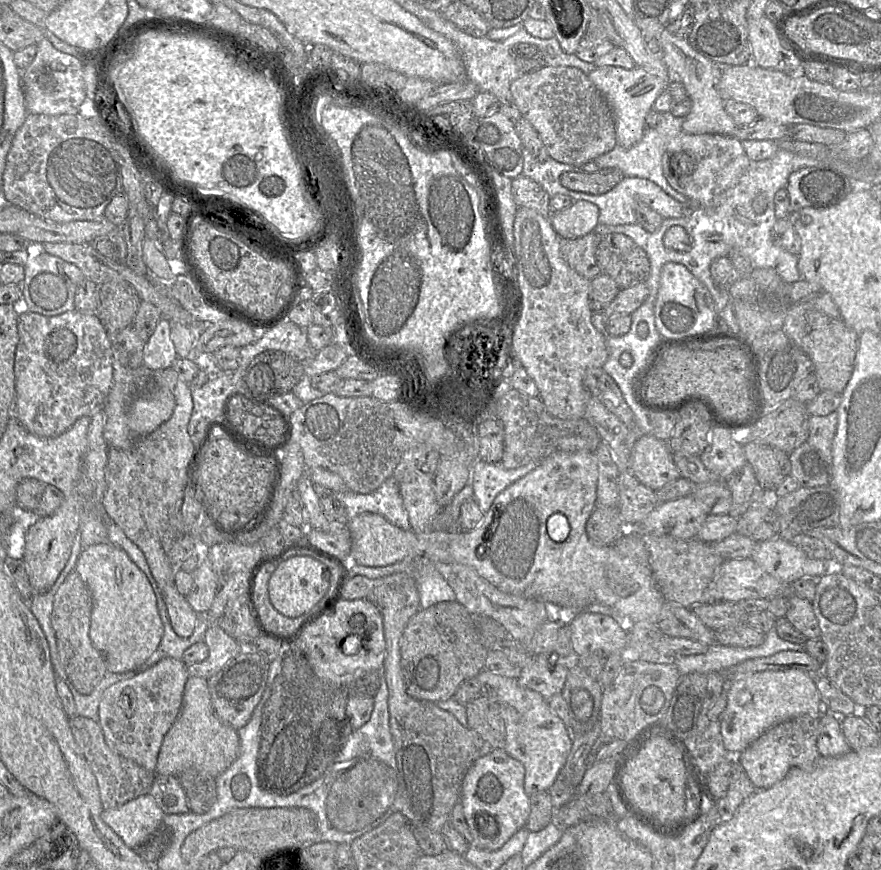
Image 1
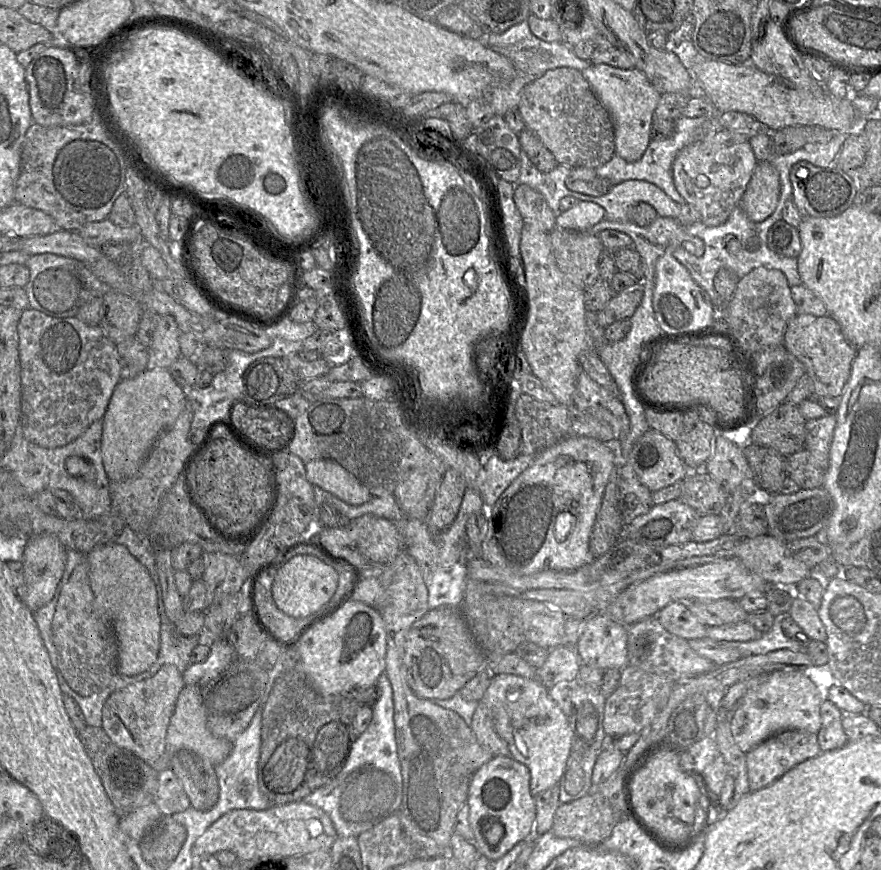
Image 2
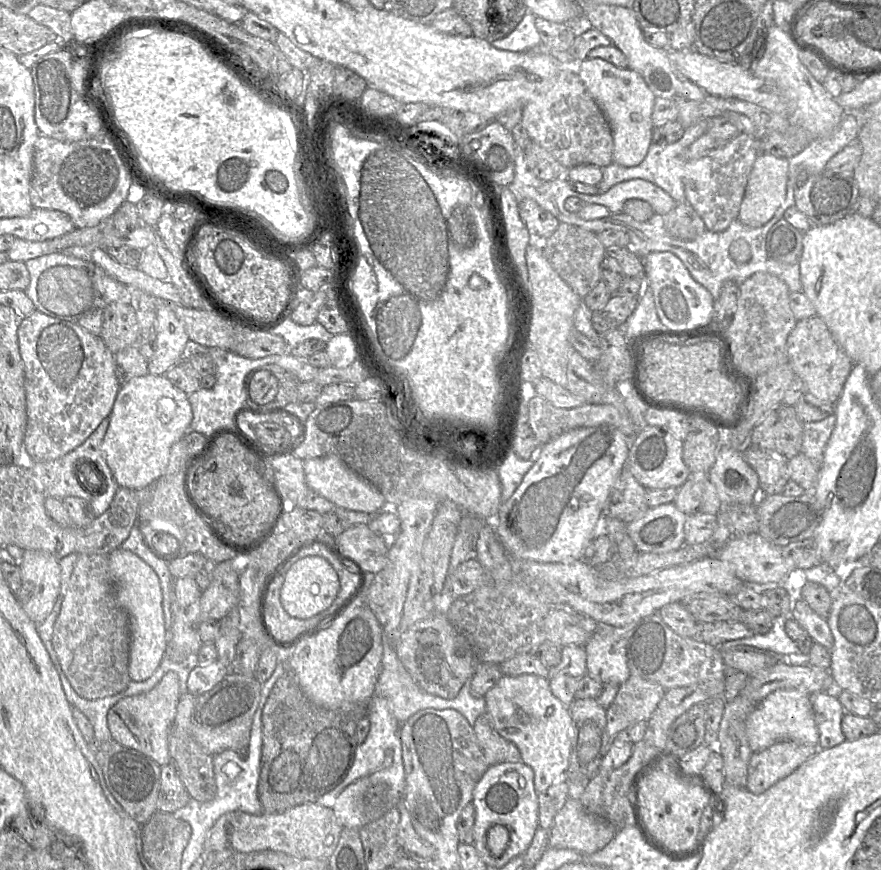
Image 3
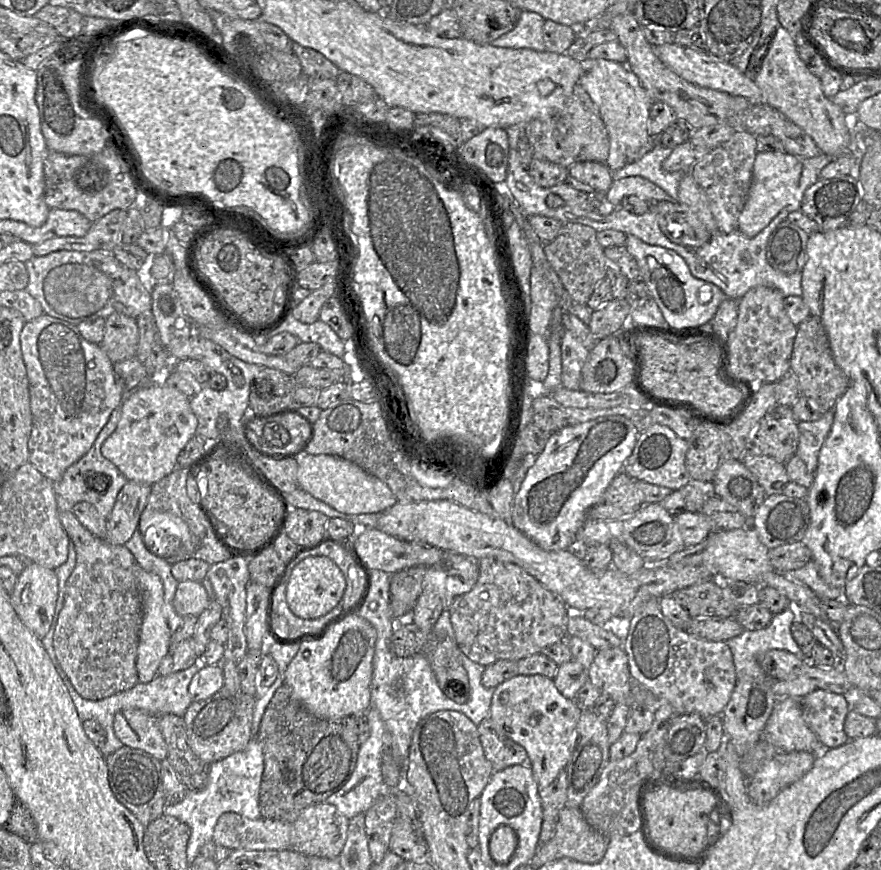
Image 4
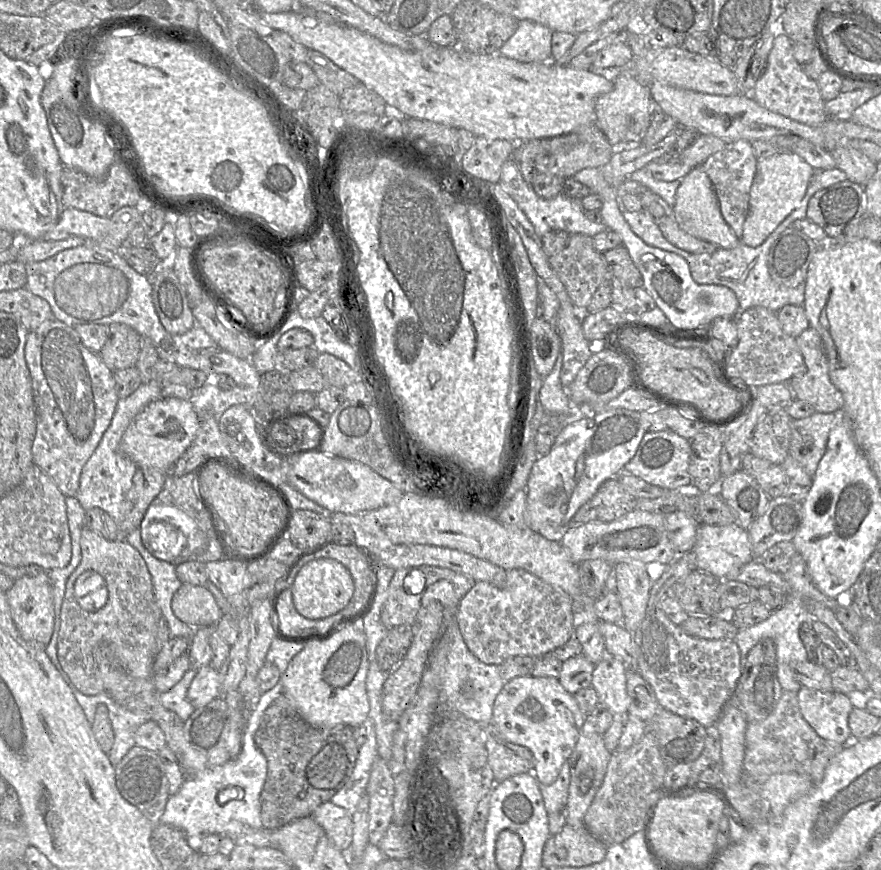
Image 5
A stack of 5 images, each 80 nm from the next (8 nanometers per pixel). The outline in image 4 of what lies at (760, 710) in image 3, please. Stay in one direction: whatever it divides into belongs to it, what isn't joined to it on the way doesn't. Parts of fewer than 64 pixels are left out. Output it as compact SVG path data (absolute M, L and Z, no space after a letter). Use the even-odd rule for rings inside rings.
M778 697L764 727L762 738L772 744L779 753L808 751L820 754L830 749L825 748L816 734L808 727L803 719L800 700L793 697Z

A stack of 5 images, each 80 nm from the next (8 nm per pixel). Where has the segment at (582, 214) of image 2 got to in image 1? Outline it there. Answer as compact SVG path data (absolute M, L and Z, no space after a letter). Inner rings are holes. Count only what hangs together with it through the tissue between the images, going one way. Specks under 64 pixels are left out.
M580 200L567 209L551 214L550 223L560 238L576 239L594 231L598 225L598 216L596 205Z

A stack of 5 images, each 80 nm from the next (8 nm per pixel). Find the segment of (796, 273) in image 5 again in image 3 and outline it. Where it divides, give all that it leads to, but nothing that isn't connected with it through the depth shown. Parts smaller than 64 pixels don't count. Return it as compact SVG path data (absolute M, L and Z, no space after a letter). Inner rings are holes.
M780 219L766 236L766 251L770 258L784 264L799 264L803 252L803 233L785 219Z

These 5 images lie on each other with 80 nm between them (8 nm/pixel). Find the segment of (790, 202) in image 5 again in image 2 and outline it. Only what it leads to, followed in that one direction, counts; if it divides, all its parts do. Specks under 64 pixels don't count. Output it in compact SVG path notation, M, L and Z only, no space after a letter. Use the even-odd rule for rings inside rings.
M757 161L740 207L754 222L762 222L776 209L780 197L780 178L769 161Z

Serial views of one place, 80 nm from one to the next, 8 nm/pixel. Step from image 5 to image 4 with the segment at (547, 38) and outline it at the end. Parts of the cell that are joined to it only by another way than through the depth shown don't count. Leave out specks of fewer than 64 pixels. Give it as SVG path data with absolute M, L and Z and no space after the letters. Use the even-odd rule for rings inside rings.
M523 11L518 24L509 33L491 42L494 47L529 48L536 51L546 49L543 39L545 19L536 12Z

